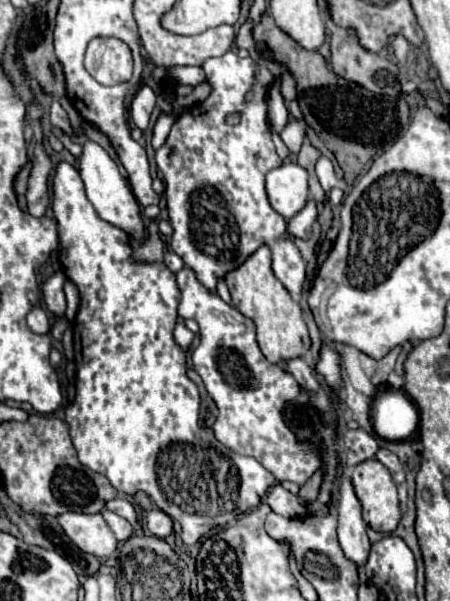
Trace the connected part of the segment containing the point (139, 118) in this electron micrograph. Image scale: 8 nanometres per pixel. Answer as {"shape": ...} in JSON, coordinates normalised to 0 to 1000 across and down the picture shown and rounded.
{"shape":[[[316,141],[316,148],[302,155],[302,161],[289,175],[289,191],[307,215],[320,218],[329,211],[329,198],[333,198],[338,181],[347,178],[347,165],[351,165],[351,158],[329,141]]]}

